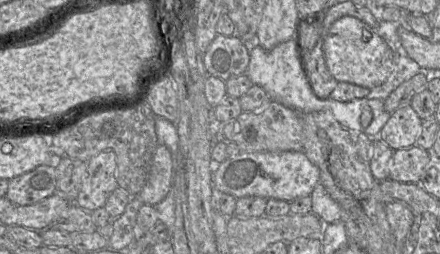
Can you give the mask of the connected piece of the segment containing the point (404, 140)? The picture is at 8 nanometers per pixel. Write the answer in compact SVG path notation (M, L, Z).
M410 105L394 111L381 129L381 140L392 150L416 144L422 131L422 120Z

